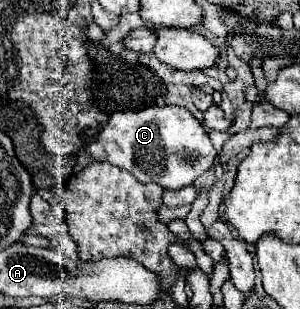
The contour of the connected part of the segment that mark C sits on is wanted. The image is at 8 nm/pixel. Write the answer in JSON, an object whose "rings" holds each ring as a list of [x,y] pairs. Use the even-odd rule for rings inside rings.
{"rings":[[[147,107],[141,111],[115,111],[107,123],[107,127],[101,131],[101,139],[85,145],[85,151],[95,161],[107,161],[127,173],[131,173],[139,183],[157,183],[163,189],[183,189],[185,185],[191,185],[205,169],[213,165],[213,159],[217,151],[213,149],[207,133],[203,131],[203,125],[185,109],[185,107]],[[197,153],[195,161],[189,161],[185,155]]]}

